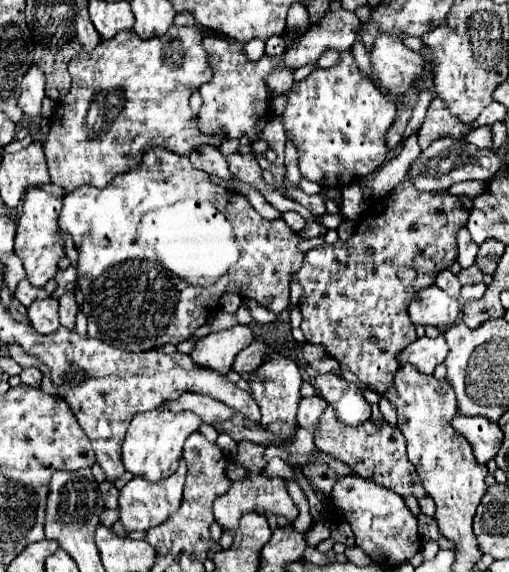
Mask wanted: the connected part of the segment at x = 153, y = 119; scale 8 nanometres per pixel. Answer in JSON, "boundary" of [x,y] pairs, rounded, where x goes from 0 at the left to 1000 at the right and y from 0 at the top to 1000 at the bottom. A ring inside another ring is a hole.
{"boundary":[[[340,44],[320,65],[301,65],[301,68],[277,68],[273,61],[265,61],[265,54],[238,54],[230,58],[230,65],[222,68],[202,68],[179,93],[155,93],[151,100],[143,100],[136,107],[136,128],[139,128],[139,159],[136,166],[128,166],[128,173],[116,180],[116,191],[108,194],[104,201],[104,219],[100,219],[100,229],[88,243],[88,274],[92,274],[92,285],[96,285],[96,302],[100,302],[100,320],[120,327],[132,337],[143,337],[143,330],[155,330],[163,323],[183,323],[183,327],[206,327],[226,306],[234,302],[246,302],[253,299],[257,292],[273,288],[277,285],[277,271],[281,271],[281,260],[289,257],[301,257],[301,253],[316,253],[316,257],[328,257],[332,264],[340,267],[352,267],[352,271],[367,271],[379,257],[391,257],[391,253],[418,253],[426,257],[442,240],[426,236],[426,240],[407,240],[399,236],[383,215],[375,215],[375,187],[371,187],[371,170],[383,156],[391,156],[403,142],[415,138],[415,110],[411,110],[411,93],[403,89],[399,82],[399,65],[403,58],[395,54],[395,47],[387,44],[375,44],[375,47],[348,47]]]}

